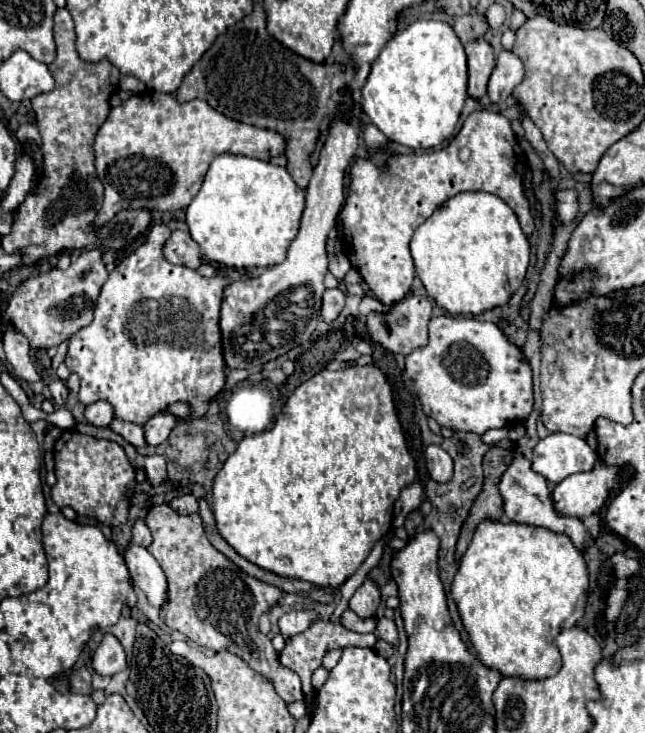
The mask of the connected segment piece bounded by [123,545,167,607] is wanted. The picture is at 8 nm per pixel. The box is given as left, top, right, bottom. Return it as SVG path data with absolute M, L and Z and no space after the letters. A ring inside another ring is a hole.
M129 545L123 557L129 567L133 583L147 595L149 603L153 607L163 605L167 593L167 579L157 559L145 547L139 545Z

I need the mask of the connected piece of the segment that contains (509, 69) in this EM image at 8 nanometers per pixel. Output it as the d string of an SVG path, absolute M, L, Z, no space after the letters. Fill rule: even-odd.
M503 49L497 57L497 65L487 85L487 93L493 103L503 103L511 91L523 81L523 61L513 53Z

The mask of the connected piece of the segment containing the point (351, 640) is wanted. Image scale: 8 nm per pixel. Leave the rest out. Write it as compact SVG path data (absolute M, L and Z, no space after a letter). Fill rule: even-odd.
M319 619L319 621L313 623L305 633L299 633L299 635L287 639L287 645L285 645L283 651L279 653L279 663L299 675L302 680L302 686L304 686L306 694L309 695L313 692L313 671L315 671L317 667L321 667L321 661L323 661L325 653L329 653L329 651L333 651L333 649L345 649L345 647L373 647L375 641L377 641L375 633L361 635L361 633L355 633L355 631L345 629L345 627L339 625L339 623Z

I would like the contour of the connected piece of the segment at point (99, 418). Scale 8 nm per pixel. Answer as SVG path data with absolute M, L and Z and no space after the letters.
M97 401L85 409L85 419L95 427L109 427L115 419L115 413L107 401Z

